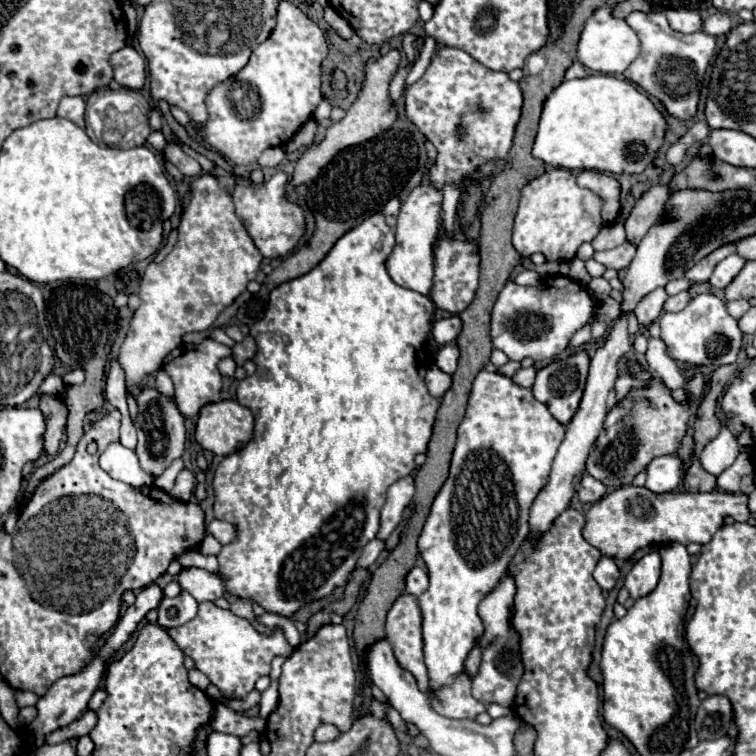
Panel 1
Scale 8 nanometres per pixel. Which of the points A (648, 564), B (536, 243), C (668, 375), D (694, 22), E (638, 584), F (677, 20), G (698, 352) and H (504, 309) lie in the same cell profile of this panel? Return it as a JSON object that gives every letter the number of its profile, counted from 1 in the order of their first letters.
{"A":1,"B":2,"C":3,"D":4,"E":1,"F":4,"G":5,"H":6}

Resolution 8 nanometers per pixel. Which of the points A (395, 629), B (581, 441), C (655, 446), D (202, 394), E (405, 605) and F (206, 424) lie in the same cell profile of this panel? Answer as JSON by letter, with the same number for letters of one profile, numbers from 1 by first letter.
{"A":1,"B":2,"C":3,"D":4,"E":1,"F":5}

